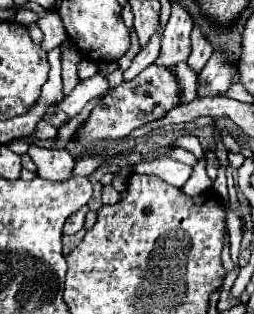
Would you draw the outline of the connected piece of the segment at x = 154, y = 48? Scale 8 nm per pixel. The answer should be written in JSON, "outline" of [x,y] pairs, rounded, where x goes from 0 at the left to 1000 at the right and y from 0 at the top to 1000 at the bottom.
{"outline":[[[630,102],[614,115],[598,115],[598,134],[583,134],[520,191],[520,210],[488,229],[488,255],[520,255],[535,248],[567,217],[583,217],[591,204],[606,204],[614,178],[630,172]]]}

